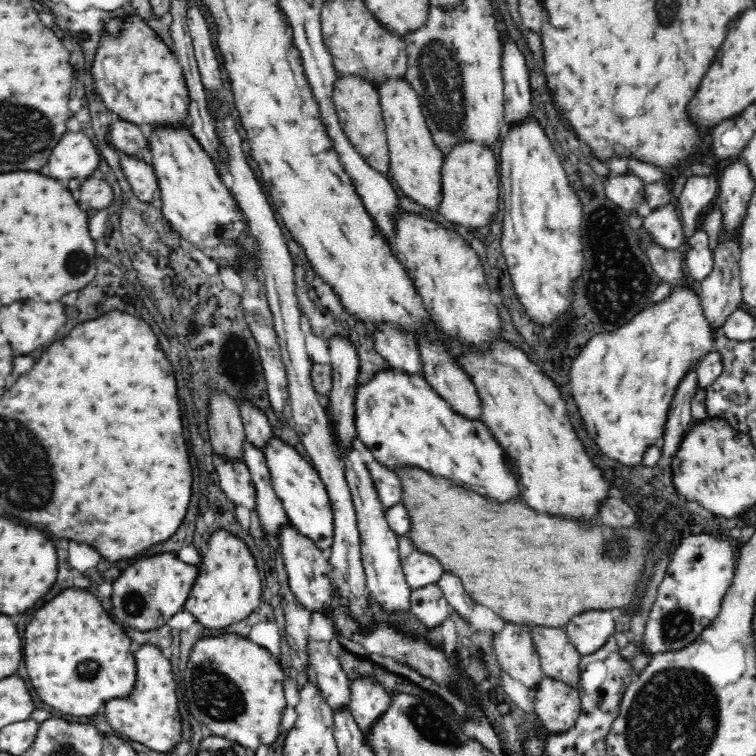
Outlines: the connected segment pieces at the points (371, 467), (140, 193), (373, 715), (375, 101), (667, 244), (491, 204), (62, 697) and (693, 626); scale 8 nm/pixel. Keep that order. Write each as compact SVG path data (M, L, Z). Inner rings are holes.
M376 460L370 462L370 464L366 464L366 467L368 467L369 473L372 475L380 502L385 507L391 507L400 503L402 487L396 473Z
M121 151L119 156L123 173L132 186L134 194L142 202L152 203L160 199L158 179L153 166L144 160L138 160L136 156L128 156Z
M362 677L350 682L351 699L349 709L359 729L363 732L363 741L370 728L380 720L380 716L390 708L392 697L377 680Z
M336 76L332 99L334 99L334 107L338 113L340 126L346 133L350 144L374 170L386 176L390 166L389 146L387 145L386 125L376 87L362 77Z
M672 203L652 212L643 218L643 227L651 236L654 244L666 250L680 249L684 237L683 222L677 205Z
M460 140L444 154L442 164L442 202L439 213L452 224L464 226L482 235L489 228L494 214L498 212L498 160L492 148L477 142Z
M74 588L64 590L32 616L24 634L24 662L38 696L52 708L74 716L92 716L110 698L130 696L136 680L134 654L130 652L130 638L126 632L108 616L94 594Z
M706 533L688 536L676 544L645 623L642 643L651 654L687 647L712 624L732 584L737 547L726 535L718 538Z

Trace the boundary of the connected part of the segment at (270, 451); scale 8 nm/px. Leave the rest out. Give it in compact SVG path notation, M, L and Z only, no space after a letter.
M276 434L266 442L266 449L262 452L270 471L272 486L282 501L290 525L298 529L300 535L313 540L320 550L328 552L333 544L334 515L327 488L319 472L314 469L313 464L304 460L293 446L278 438Z

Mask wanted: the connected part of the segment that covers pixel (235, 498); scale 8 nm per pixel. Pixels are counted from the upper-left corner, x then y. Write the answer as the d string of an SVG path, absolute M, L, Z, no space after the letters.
M213 454L219 485L235 506L256 509L256 489L244 461L230 463L228 458Z

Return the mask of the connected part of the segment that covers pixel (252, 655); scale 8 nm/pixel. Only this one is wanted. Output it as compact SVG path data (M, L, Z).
M230 630L202 636L192 646L184 670L192 716L216 736L226 736L249 751L269 747L281 732L280 720L286 710L284 679L282 666L269 650Z

